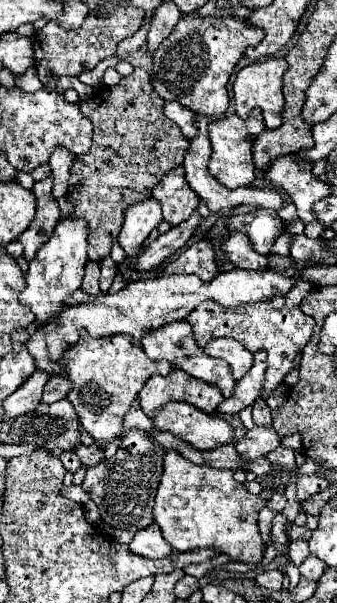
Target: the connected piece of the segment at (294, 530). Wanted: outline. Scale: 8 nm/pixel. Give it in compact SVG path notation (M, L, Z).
M287 523L287 525L285 525L285 533L287 533L291 539L305 539L305 541L309 541L309 537L311 537L311 529L299 527L299 525L295 525L295 523Z

